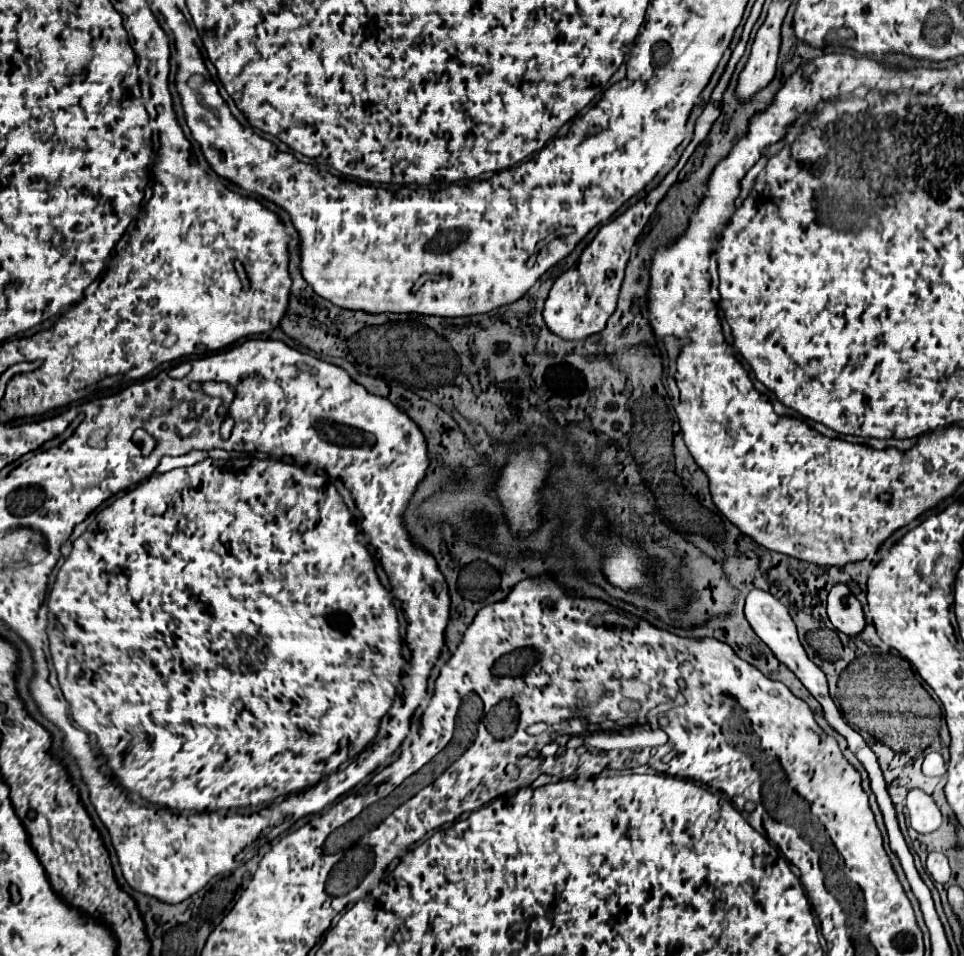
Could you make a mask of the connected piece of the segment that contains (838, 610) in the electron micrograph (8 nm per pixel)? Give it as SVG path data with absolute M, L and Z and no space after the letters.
M834 585L832 591L827 596L827 614L832 621L832 625L846 633L846 635L856 635L864 629L864 611L860 601L850 593L846 585Z

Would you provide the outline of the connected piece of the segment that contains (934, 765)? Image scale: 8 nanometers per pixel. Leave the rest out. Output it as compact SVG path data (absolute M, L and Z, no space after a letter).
M928 753L922 765L922 773L928 777L942 777L946 775L946 765L942 761L940 753Z

